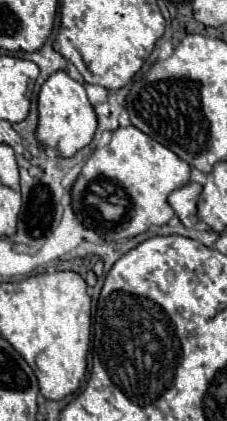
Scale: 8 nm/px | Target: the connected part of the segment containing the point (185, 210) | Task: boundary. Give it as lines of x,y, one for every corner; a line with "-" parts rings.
188,182
188,184
174,190
168,196
168,202
170,202
172,210
176,212
176,216
182,220
182,224
186,228
192,228
198,222
198,218
196,218
196,202
198,202
200,192
202,192
200,184

